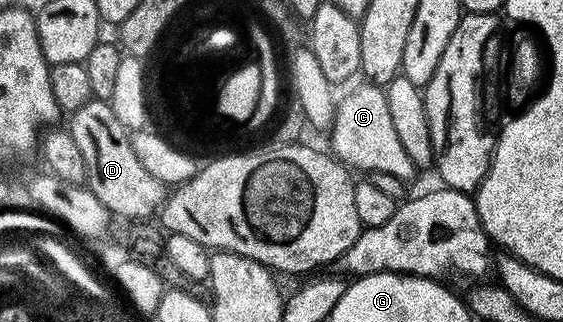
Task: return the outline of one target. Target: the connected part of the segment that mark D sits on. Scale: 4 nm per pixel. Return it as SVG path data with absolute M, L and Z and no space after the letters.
M91 99L82 109L71 112L70 132L82 158L85 161L85 173L87 175L86 186L91 190L98 201L111 212L113 216L121 215L124 219L147 220L147 215L155 216L160 208L164 206L166 198L166 187L146 171L145 166L138 161L138 156L131 147L131 134L127 127L118 121L111 102L102 99Z

